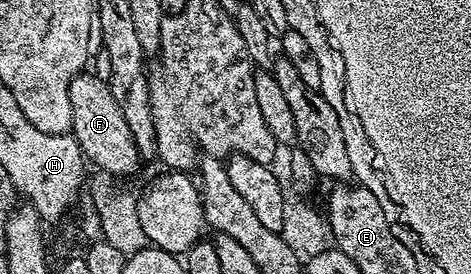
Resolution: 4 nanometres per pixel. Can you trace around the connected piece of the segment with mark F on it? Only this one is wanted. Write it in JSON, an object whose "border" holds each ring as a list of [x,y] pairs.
{"border":[[[81,73],[70,81],[70,113],[72,125],[70,133],[78,141],[85,160],[96,167],[101,167],[108,175],[132,175],[140,167],[142,156],[138,145],[122,117],[114,93],[110,93],[107,82],[96,75]]]}

